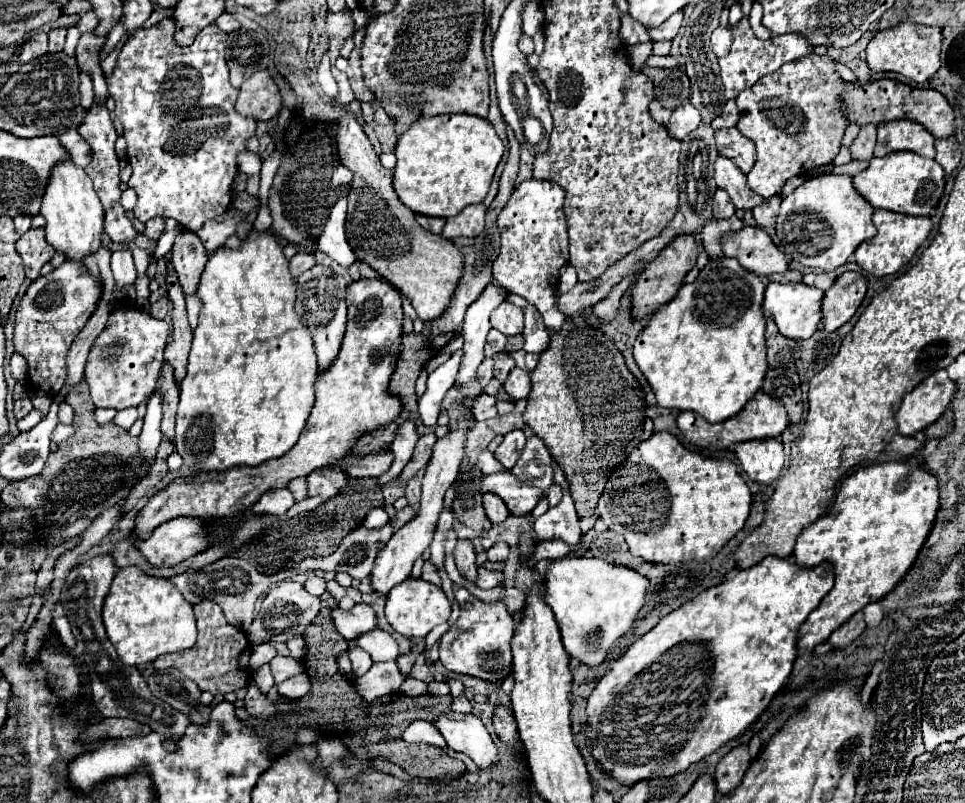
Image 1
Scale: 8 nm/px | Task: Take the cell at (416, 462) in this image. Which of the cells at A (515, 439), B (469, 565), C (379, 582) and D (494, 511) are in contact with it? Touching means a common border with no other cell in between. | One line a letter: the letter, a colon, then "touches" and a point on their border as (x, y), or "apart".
A: apart
B: apart
C: touches (432, 452)
D: apart

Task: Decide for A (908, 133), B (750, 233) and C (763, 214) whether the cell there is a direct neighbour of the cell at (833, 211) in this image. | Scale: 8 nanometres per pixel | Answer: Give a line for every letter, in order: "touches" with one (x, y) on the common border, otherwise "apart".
A: apart
B: touches (782, 251)
C: touches (778, 213)

